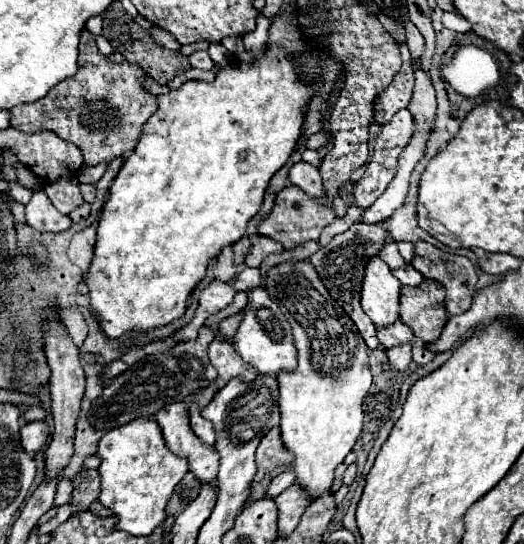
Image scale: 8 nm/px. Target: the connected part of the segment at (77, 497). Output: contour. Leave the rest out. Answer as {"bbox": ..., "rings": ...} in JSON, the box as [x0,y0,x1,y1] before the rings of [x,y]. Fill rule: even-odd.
{"bbox":[67,469,99,513],"rings":[[[81,469],[73,477],[73,491],[67,505],[73,507],[73,513],[87,511],[89,505],[99,497],[99,471],[97,469]]]}

